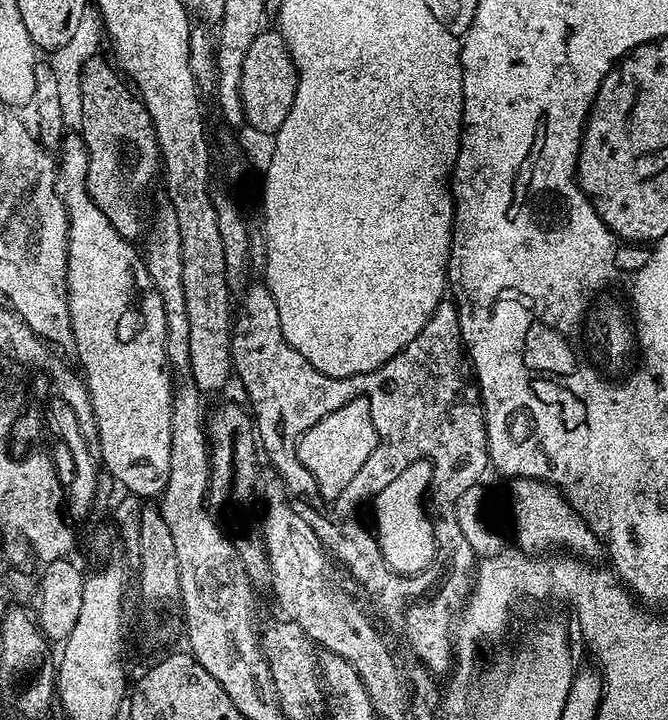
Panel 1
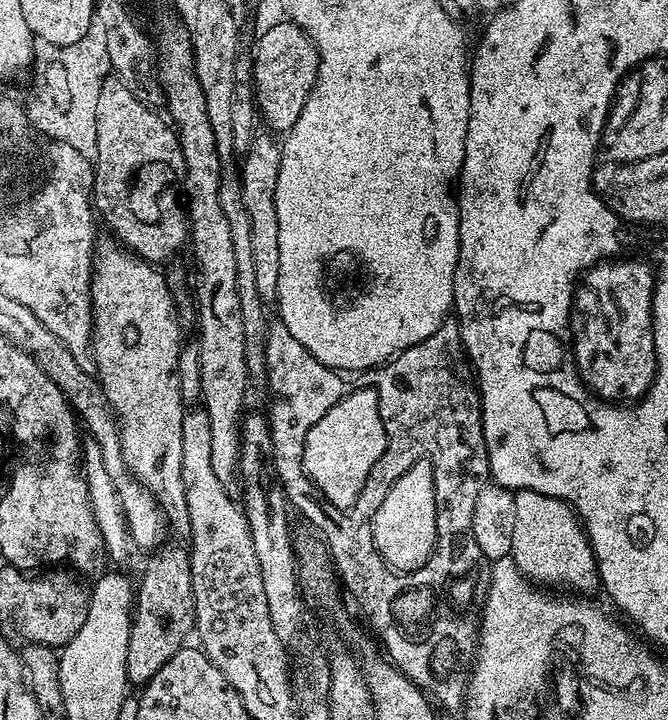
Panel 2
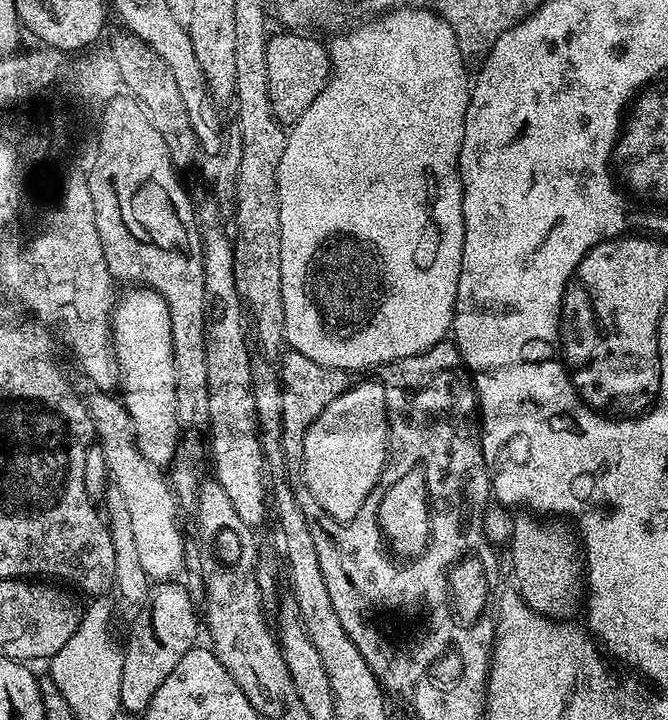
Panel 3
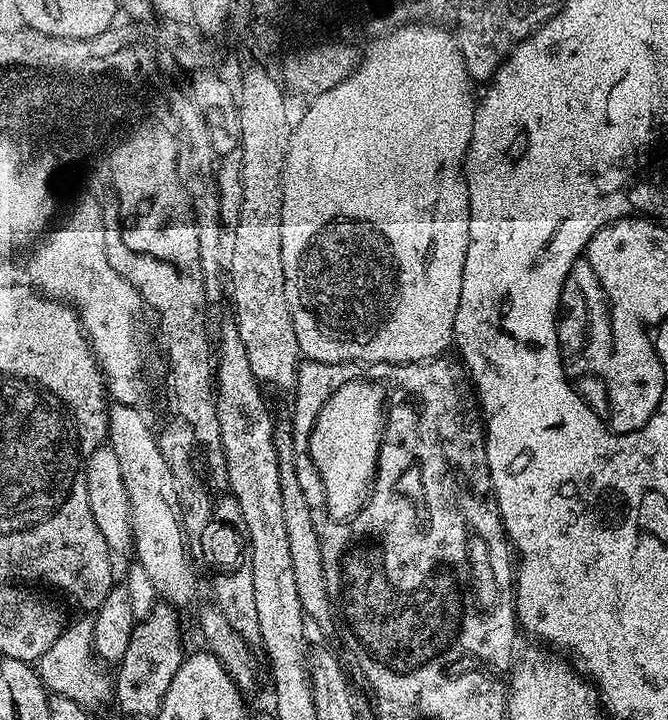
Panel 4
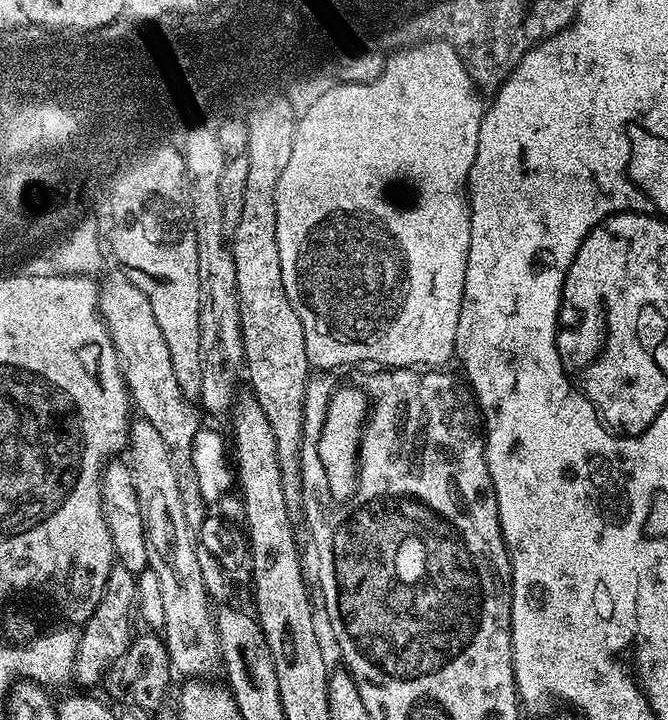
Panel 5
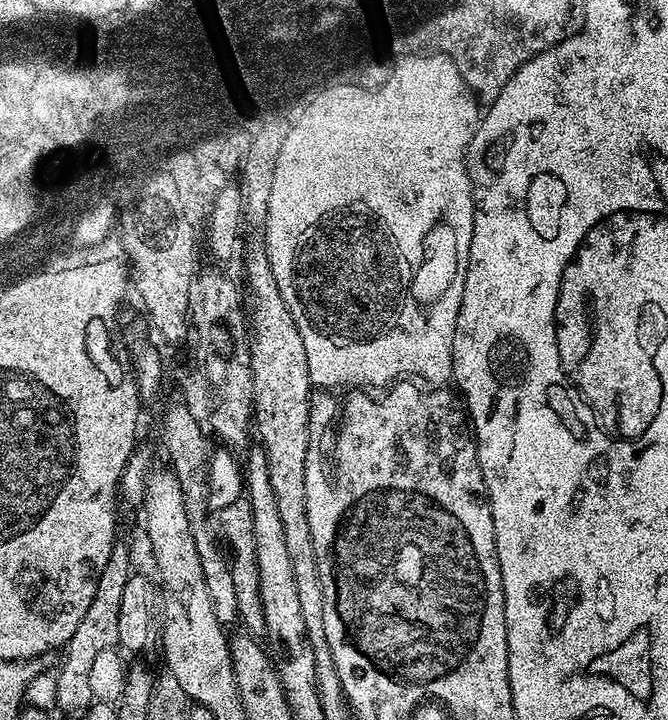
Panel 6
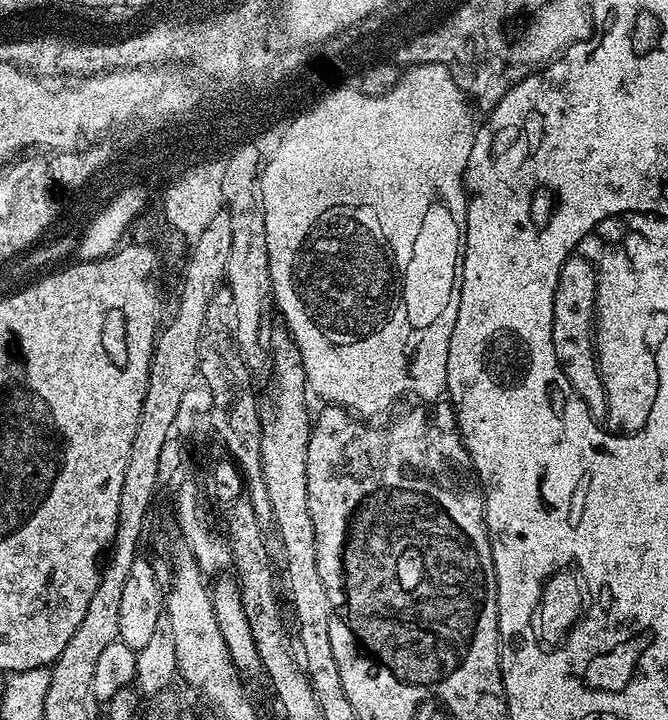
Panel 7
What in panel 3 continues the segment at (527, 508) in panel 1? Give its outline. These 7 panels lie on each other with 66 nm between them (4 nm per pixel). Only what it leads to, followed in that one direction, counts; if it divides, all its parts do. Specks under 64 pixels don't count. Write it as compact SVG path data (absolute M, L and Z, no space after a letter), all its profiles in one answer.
M525 516L526 518L520 520L517 519L514 523L514 527L512 529L512 536L508 541L508 549L510 548L510 560L512 562L512 570L514 572L514 576L517 580L516 584L518 586L517 593L519 594L520 598L524 601L525 604L528 604L535 612L539 613L540 615L544 615L549 619L559 619L559 618L566 618L570 612L574 611L576 608L576 603L581 603L582 600L582 577L585 575L586 568L585 565L582 563L582 548L581 545L578 543L577 537L575 535L570 536L566 531L556 527L550 526L548 524L542 524L536 520L535 517L532 516Z

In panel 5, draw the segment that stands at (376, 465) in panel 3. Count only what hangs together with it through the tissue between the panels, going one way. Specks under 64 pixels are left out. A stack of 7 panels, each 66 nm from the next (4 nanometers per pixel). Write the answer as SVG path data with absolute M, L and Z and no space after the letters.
M341 385L337 387L327 404L326 418L323 419L319 434L319 460L324 470L325 489L337 503L345 503L356 488L356 470L359 468L360 437L370 410L367 393L360 387Z

